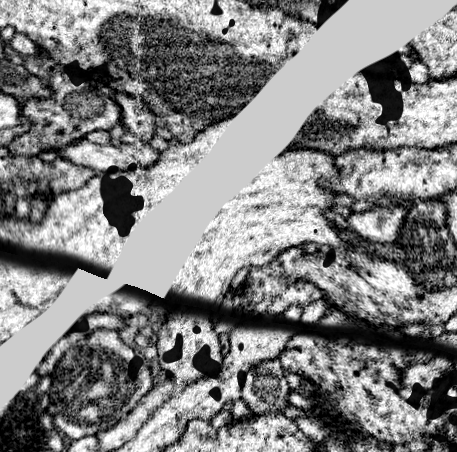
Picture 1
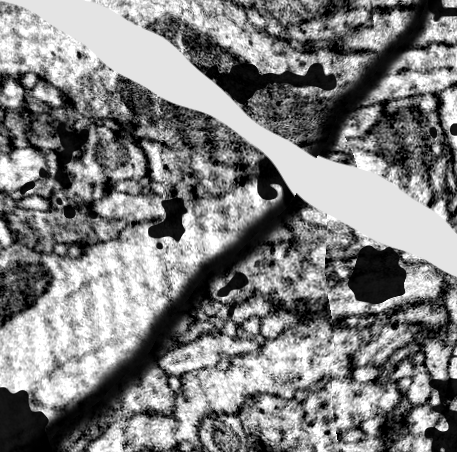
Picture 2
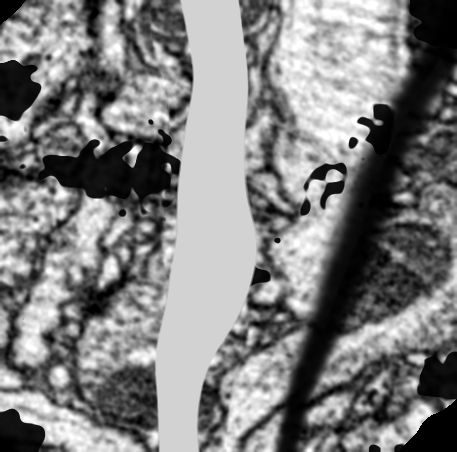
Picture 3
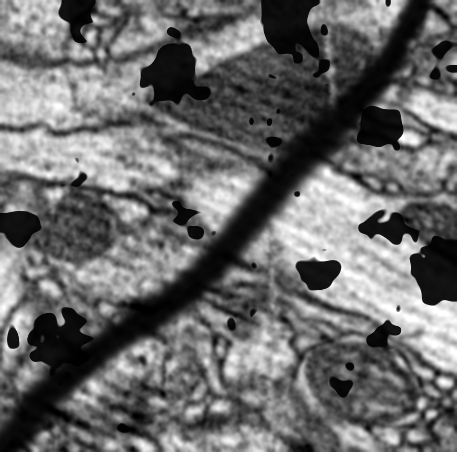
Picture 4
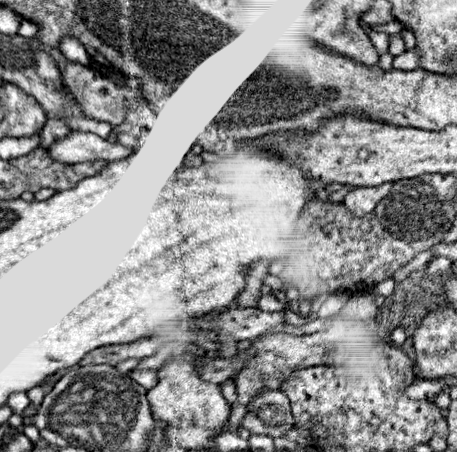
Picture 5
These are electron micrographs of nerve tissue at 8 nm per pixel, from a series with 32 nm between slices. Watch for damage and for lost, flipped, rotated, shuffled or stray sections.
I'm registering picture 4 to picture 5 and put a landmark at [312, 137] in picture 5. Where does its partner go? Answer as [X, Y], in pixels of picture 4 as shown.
[173, 144]

